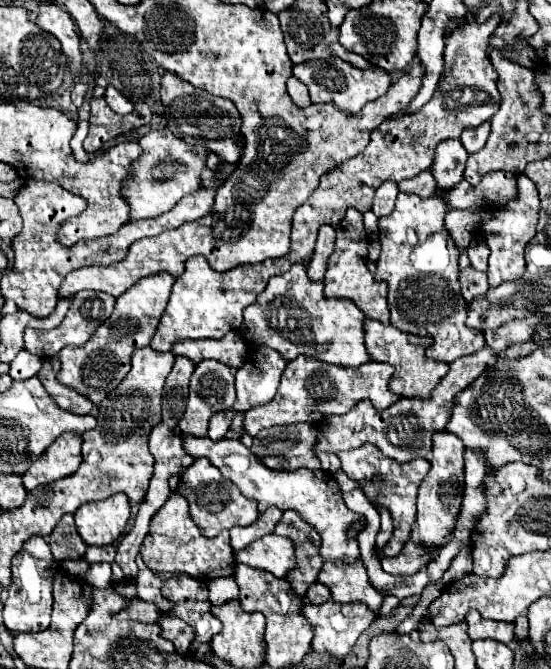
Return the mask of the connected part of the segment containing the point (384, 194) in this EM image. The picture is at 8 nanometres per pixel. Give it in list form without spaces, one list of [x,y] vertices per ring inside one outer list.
[[[387,181],[383,183],[379,189],[377,189],[377,195],[375,195],[375,201],[373,201],[373,213],[377,217],[383,217],[387,213],[391,213],[395,209],[395,201],[397,201],[397,183],[393,181]]]

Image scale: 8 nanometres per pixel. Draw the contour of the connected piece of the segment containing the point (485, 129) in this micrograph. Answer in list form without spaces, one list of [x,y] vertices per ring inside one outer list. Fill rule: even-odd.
[[[479,125],[479,129],[465,129],[461,143],[467,149],[467,153],[475,153],[483,149],[483,145],[487,143],[487,133],[489,133],[489,125]]]

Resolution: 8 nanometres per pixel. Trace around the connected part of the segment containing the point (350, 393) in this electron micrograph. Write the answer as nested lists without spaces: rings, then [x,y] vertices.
[[[299,355],[297,359],[287,363],[281,375],[281,385],[277,395],[269,403],[251,407],[245,413],[245,431],[249,435],[257,435],[261,429],[267,429],[267,427],[309,421],[315,413],[343,415],[363,399],[369,399],[377,411],[383,411],[401,399],[401,395],[389,391],[387,381],[393,375],[389,369],[393,371],[391,365],[379,363],[379,361],[369,361],[359,367],[335,367],[319,359]]]

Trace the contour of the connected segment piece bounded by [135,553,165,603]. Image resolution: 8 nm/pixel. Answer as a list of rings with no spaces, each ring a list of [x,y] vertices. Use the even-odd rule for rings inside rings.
[[[140,553],[136,557],[136,563],[139,565],[139,575],[135,579],[135,587],[137,587],[137,597],[141,597],[143,601],[151,601],[151,599],[165,599],[163,595],[163,585],[165,579],[159,577],[159,573],[151,571],[149,567],[143,565]]]

